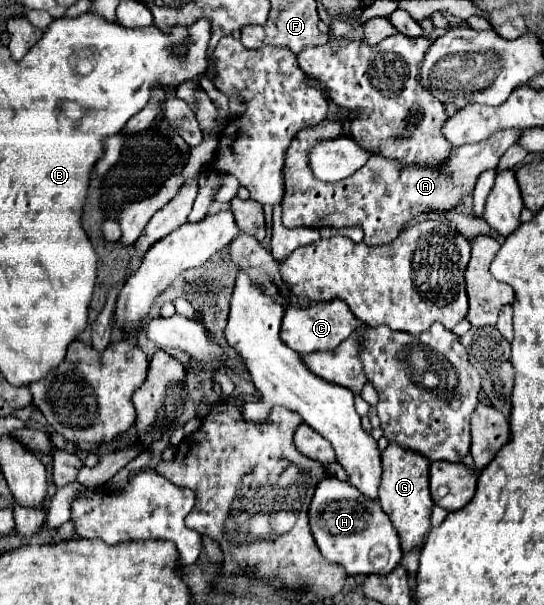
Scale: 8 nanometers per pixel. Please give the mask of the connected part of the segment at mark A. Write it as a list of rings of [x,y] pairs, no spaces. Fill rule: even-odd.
[[[322,120],[310,128],[300,130],[288,152],[284,164],[284,182],[286,194],[282,200],[282,224],[286,228],[310,226],[360,226],[364,230],[364,244],[382,246],[396,240],[400,230],[412,220],[432,210],[452,210],[466,196],[474,192],[476,180],[484,170],[496,168],[500,156],[518,140],[520,132],[498,132],[482,142],[464,144],[460,148],[452,148],[450,156],[436,166],[402,166],[400,160],[388,160],[384,156],[376,156],[368,160],[354,176],[344,178],[340,182],[322,182],[314,176],[308,164],[308,152],[318,142],[334,140],[340,136],[342,124]],[[352,192],[360,192],[360,200],[352,196]]]

